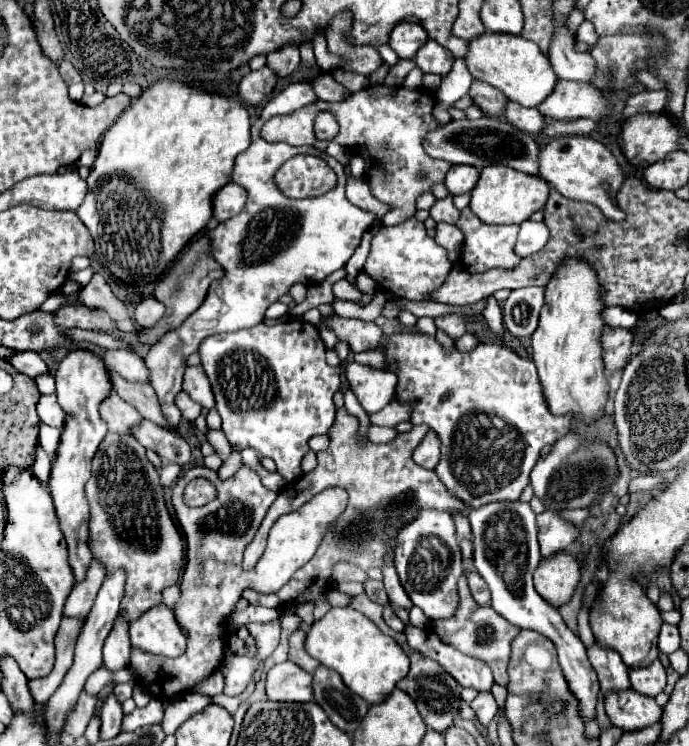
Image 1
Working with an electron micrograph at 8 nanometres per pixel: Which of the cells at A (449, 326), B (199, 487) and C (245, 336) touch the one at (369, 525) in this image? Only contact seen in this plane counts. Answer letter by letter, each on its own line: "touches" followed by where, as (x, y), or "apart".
A: apart
B: apart
C: touches (332, 422)

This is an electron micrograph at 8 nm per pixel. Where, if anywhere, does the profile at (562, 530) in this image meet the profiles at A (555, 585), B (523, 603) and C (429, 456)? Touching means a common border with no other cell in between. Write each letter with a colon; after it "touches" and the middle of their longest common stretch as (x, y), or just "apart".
A: touches (556, 551)
B: touches (537, 537)
C: apart

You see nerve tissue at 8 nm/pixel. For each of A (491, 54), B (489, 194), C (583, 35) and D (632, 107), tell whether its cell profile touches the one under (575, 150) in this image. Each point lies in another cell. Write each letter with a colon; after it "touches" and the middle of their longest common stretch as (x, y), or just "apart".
A: apart
B: touches (545, 180)
C: apart
D: apart

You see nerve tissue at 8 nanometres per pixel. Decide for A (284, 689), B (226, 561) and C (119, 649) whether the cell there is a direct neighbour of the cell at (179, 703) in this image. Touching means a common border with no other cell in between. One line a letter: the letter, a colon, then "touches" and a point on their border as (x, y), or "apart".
A: apart
B: touches (178, 694)
C: apart

